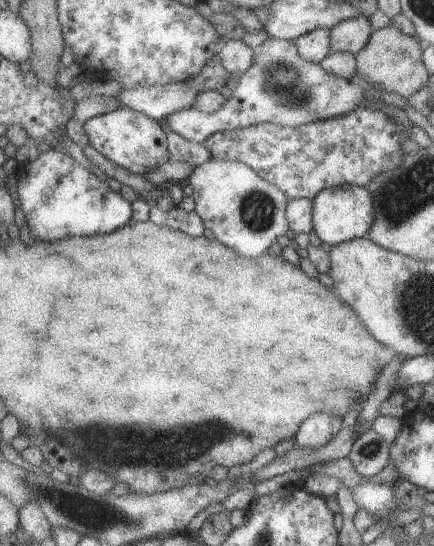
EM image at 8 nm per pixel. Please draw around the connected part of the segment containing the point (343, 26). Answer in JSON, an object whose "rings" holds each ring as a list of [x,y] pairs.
{"rings":[[[367,16],[343,20],[330,29],[330,48],[334,52],[358,54],[369,44],[371,33],[372,26]]]}

